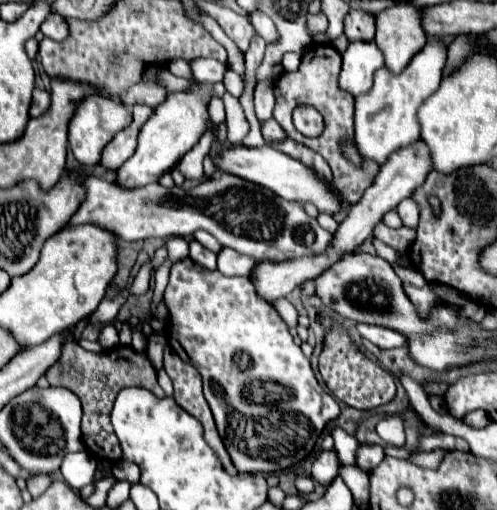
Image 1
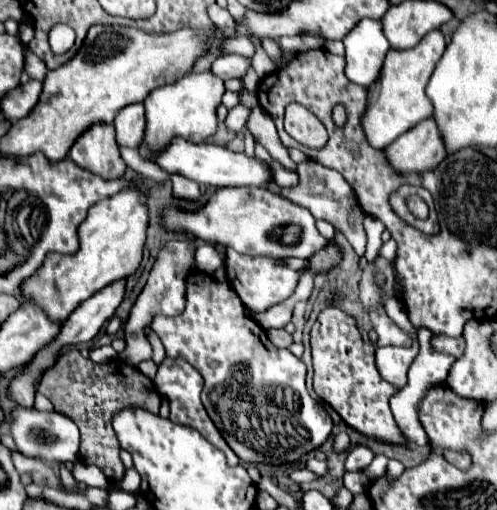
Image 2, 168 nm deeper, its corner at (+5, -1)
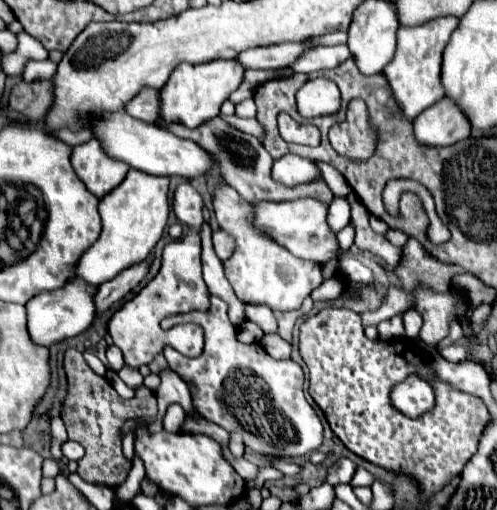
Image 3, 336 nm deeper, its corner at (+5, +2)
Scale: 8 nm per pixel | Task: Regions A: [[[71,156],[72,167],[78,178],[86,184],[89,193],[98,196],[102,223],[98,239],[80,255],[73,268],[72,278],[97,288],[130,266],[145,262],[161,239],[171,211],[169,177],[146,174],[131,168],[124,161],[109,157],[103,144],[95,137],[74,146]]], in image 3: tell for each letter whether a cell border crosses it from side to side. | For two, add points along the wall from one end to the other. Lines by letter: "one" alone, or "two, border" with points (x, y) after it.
A: two, border (131, 168), (119, 184), (100, 199)

